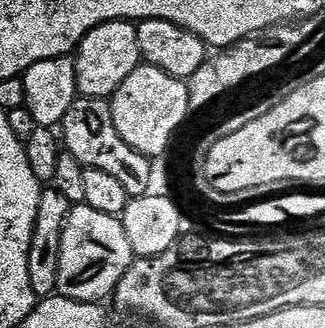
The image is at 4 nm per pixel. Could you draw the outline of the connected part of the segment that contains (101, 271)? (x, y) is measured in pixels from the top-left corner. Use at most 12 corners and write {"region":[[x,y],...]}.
{"region":[[74,205],[56,293],[100,303],[134,261],[120,218]]}

